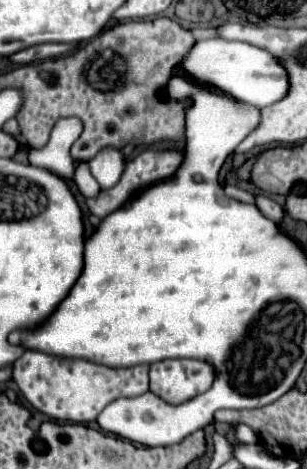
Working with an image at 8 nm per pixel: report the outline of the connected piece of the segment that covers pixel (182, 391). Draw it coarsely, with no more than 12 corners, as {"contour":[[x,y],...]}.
{"contour":[[203,360],[151,364],[151,392],[183,404],[207,392],[215,370]]}

